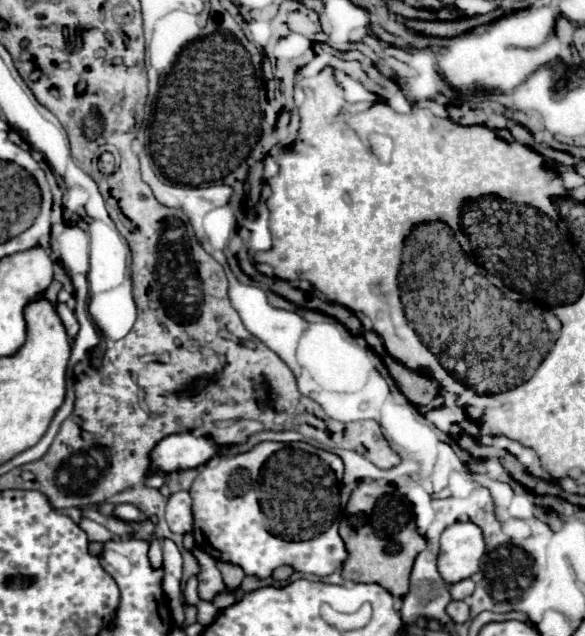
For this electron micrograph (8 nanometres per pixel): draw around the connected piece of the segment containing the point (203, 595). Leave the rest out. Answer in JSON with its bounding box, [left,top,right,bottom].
[192,548,224,602]

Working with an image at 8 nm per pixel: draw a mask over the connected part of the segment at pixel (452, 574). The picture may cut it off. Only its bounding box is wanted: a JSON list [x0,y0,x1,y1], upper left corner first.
[438,522,484,584]

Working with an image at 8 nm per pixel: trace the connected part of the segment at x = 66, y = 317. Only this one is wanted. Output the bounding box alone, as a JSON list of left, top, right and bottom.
[56,304,78,340]

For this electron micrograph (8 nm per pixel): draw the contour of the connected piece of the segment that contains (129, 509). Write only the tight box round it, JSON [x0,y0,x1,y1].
[116,504,146,524]

